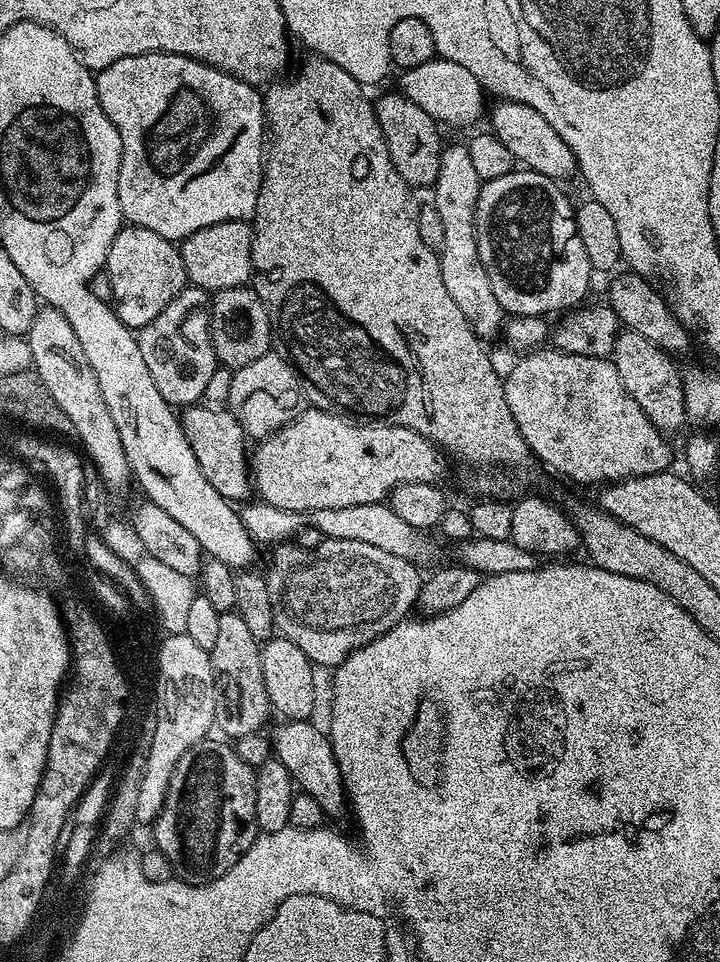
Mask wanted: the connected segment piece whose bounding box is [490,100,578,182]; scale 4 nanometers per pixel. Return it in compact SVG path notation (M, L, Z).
M500 100L493 108L491 105L490 114L491 110L492 135L500 139L502 146L506 146L506 150L510 150L513 158L525 169L557 182L565 182L572 175L577 175L578 165L570 146L566 146L566 142L558 138L558 130L554 130L554 126L550 126L550 122L546 122L546 118L538 114L538 110L530 110L530 106L513 100Z

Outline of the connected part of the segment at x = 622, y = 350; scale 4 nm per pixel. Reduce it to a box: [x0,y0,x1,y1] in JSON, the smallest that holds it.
[612,329,687,434]

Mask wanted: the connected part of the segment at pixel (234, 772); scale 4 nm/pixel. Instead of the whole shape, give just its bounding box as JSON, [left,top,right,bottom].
[150,739,258,884]

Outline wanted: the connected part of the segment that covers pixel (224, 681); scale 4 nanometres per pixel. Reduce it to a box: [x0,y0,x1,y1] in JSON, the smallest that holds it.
[210,610,270,738]

